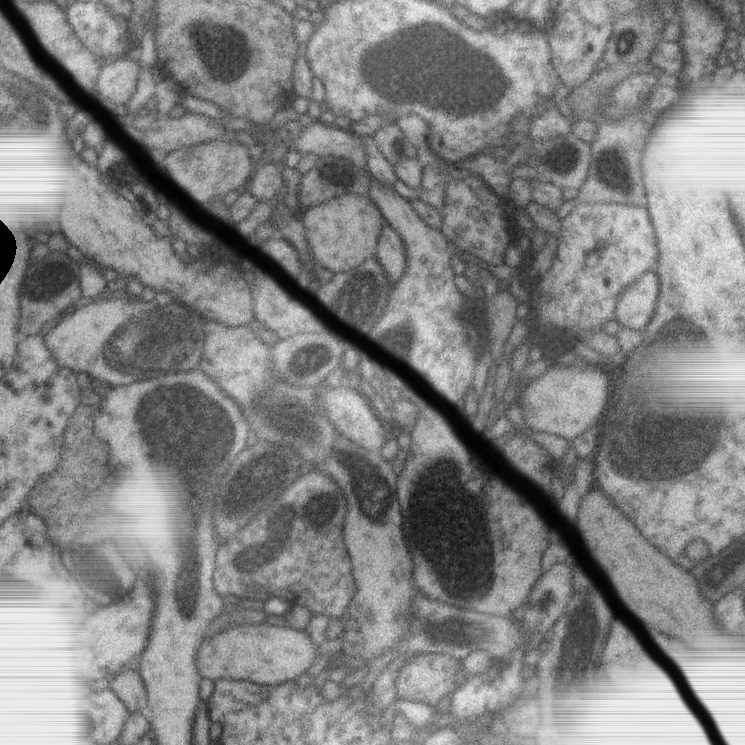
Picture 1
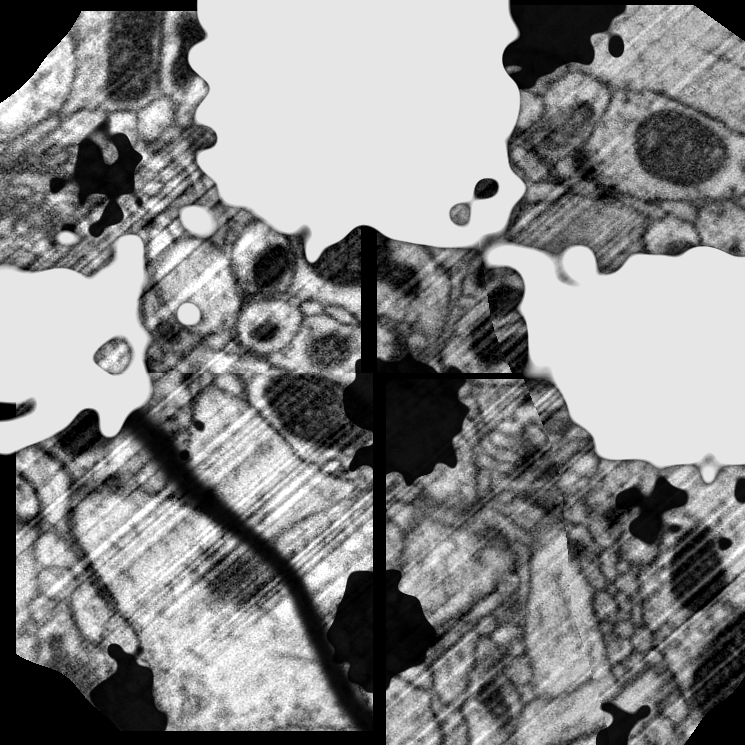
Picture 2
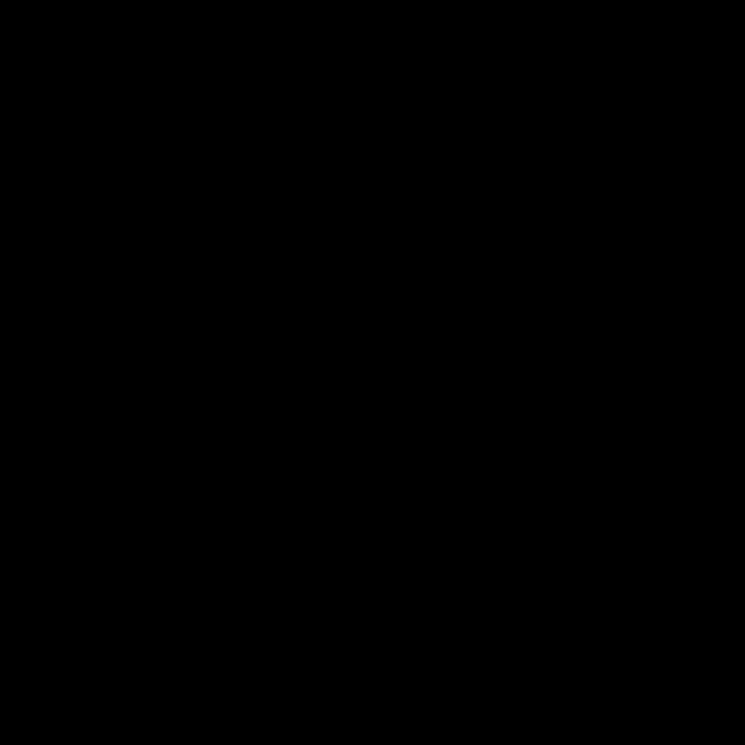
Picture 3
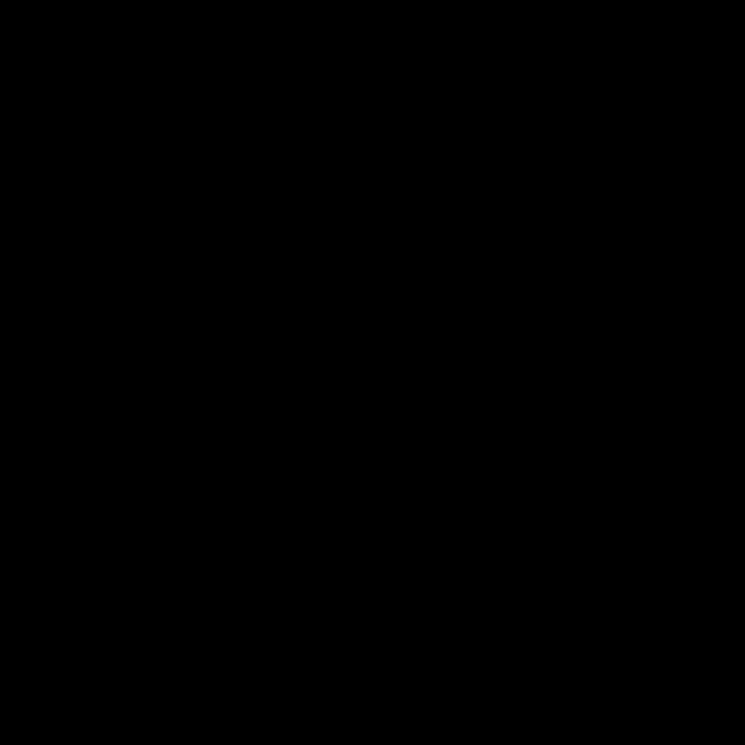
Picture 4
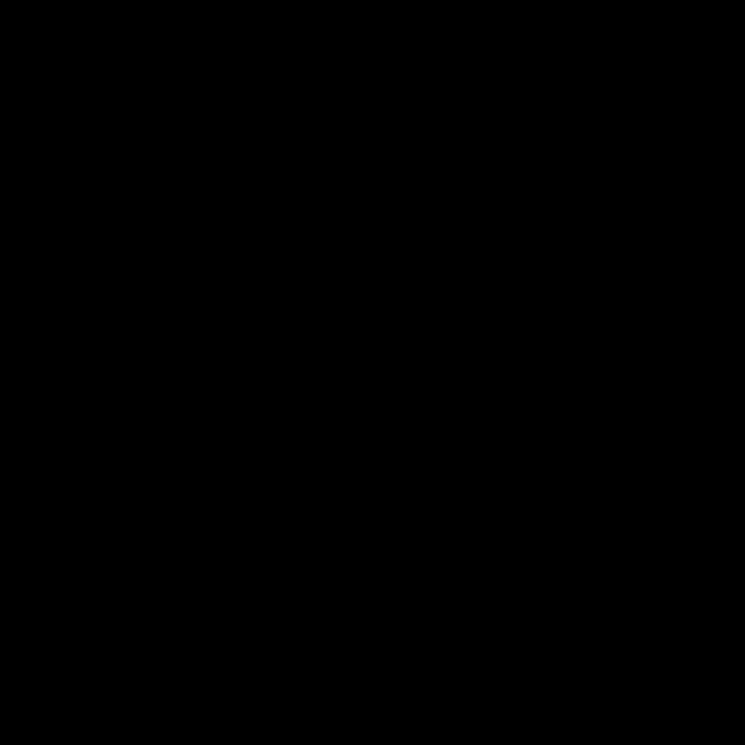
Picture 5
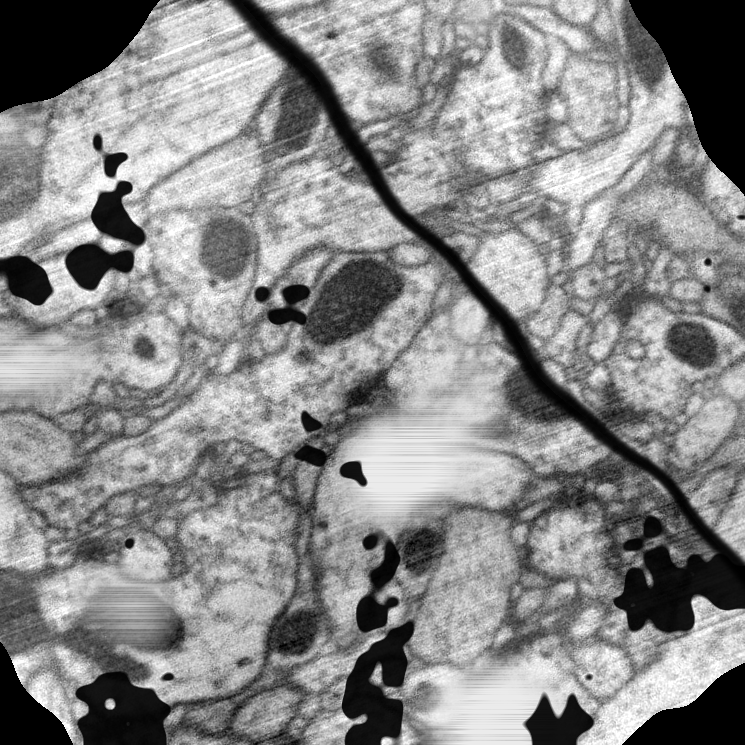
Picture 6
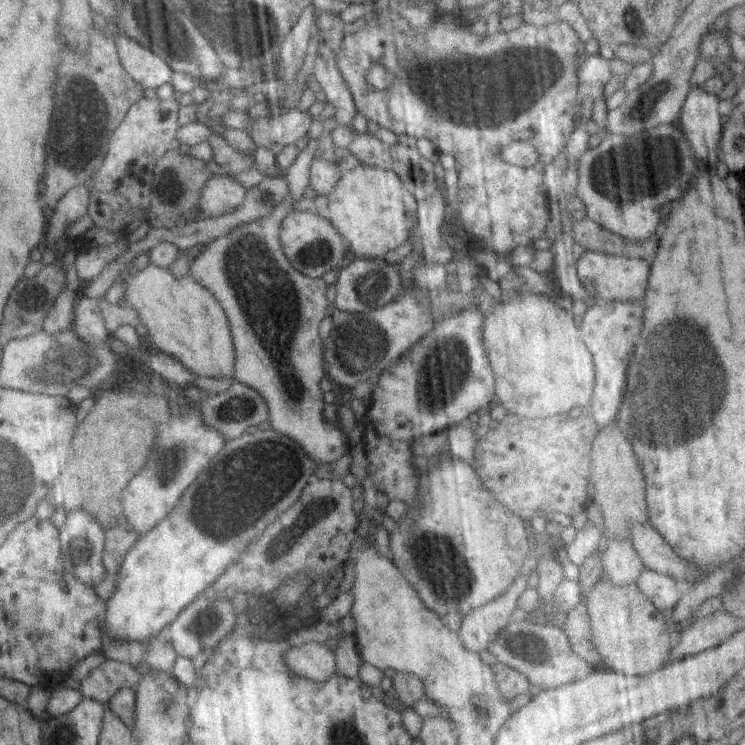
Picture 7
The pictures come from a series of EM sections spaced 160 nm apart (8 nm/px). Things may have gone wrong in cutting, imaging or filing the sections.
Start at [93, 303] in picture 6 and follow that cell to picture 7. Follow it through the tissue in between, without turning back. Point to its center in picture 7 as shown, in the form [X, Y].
[632, 637]

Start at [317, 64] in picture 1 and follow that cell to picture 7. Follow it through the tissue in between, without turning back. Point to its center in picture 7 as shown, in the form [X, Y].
[469, 95]

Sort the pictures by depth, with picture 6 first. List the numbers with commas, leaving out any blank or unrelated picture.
6, 2, 7, 1

